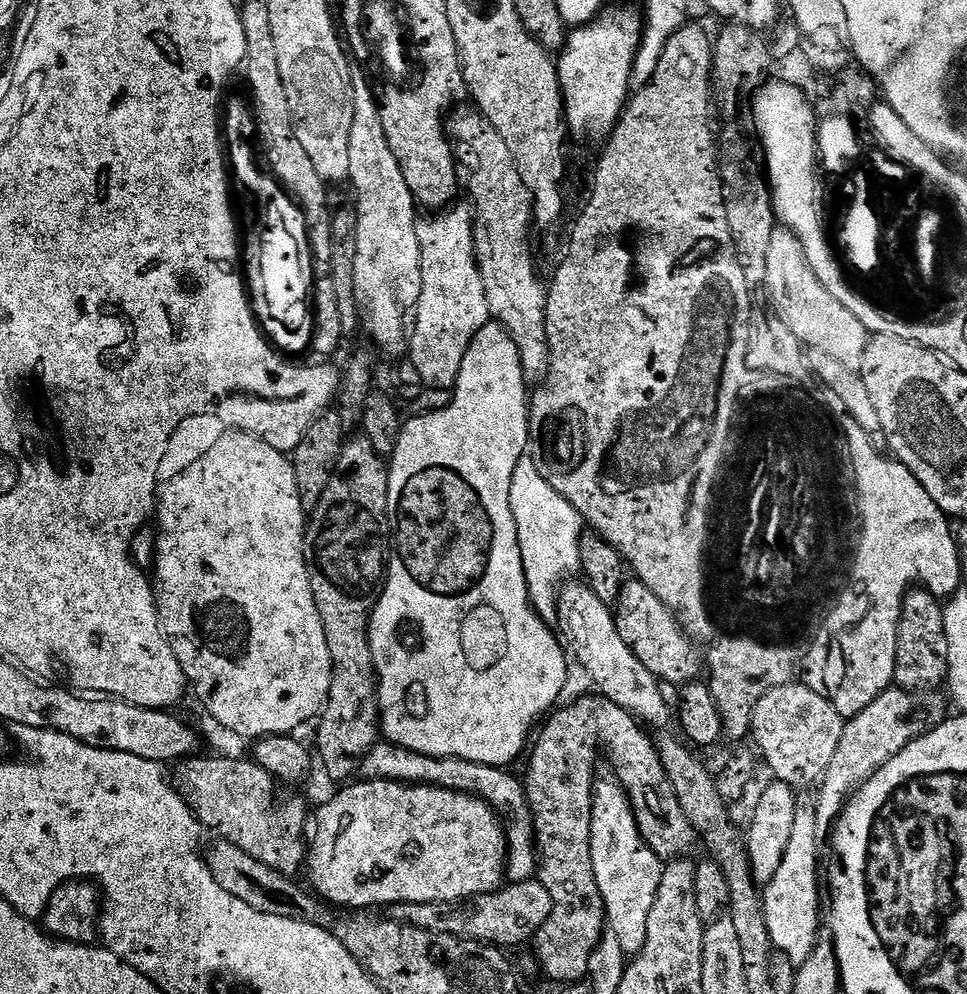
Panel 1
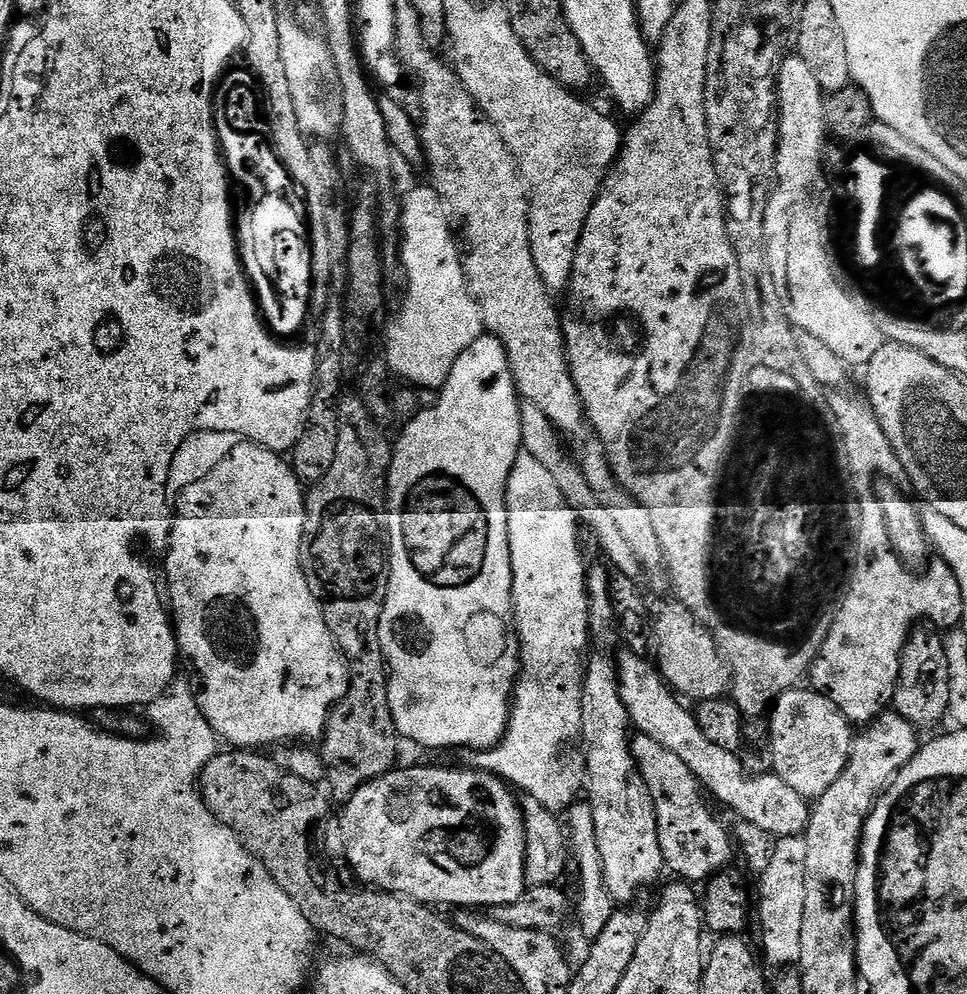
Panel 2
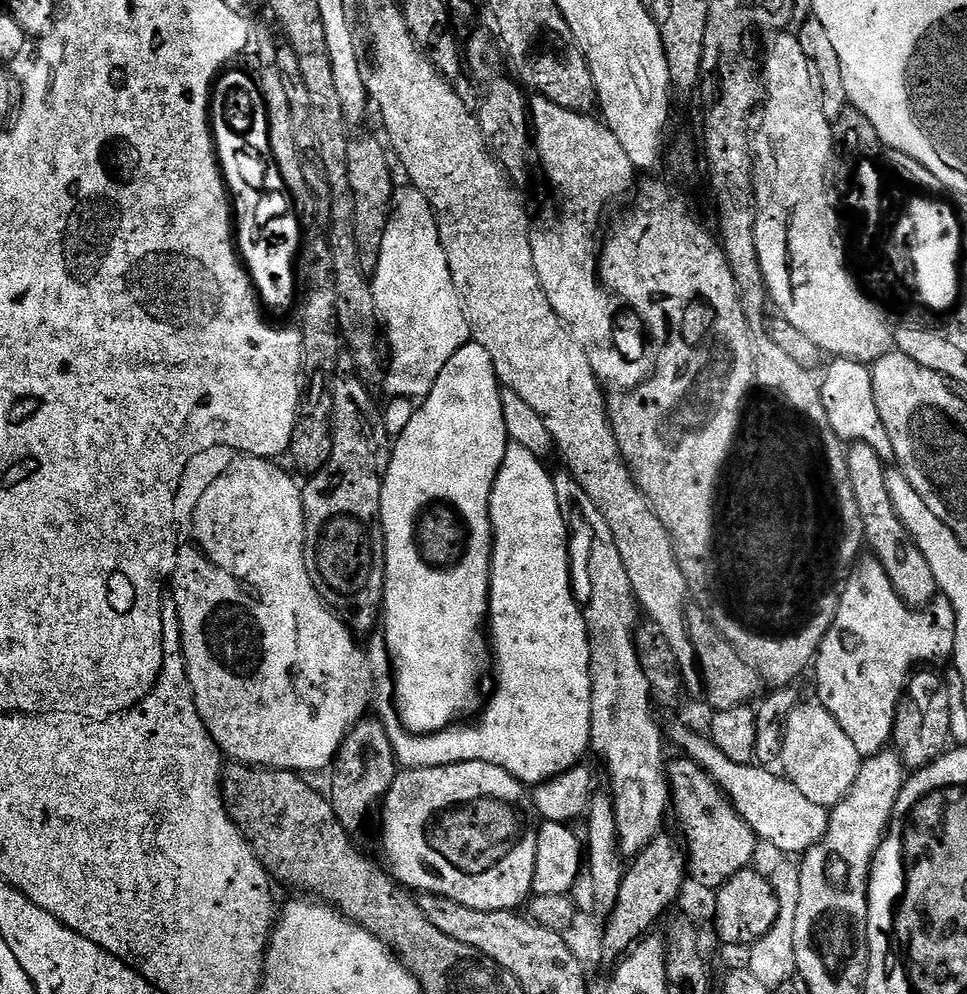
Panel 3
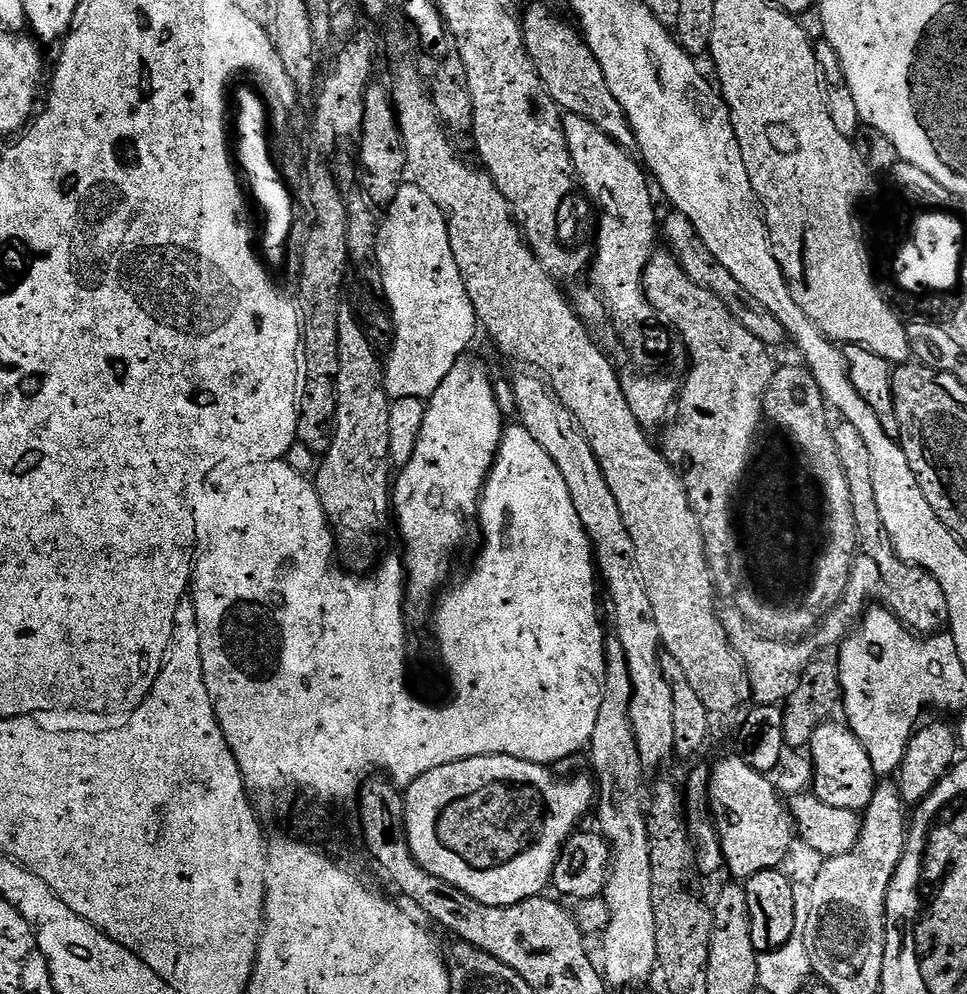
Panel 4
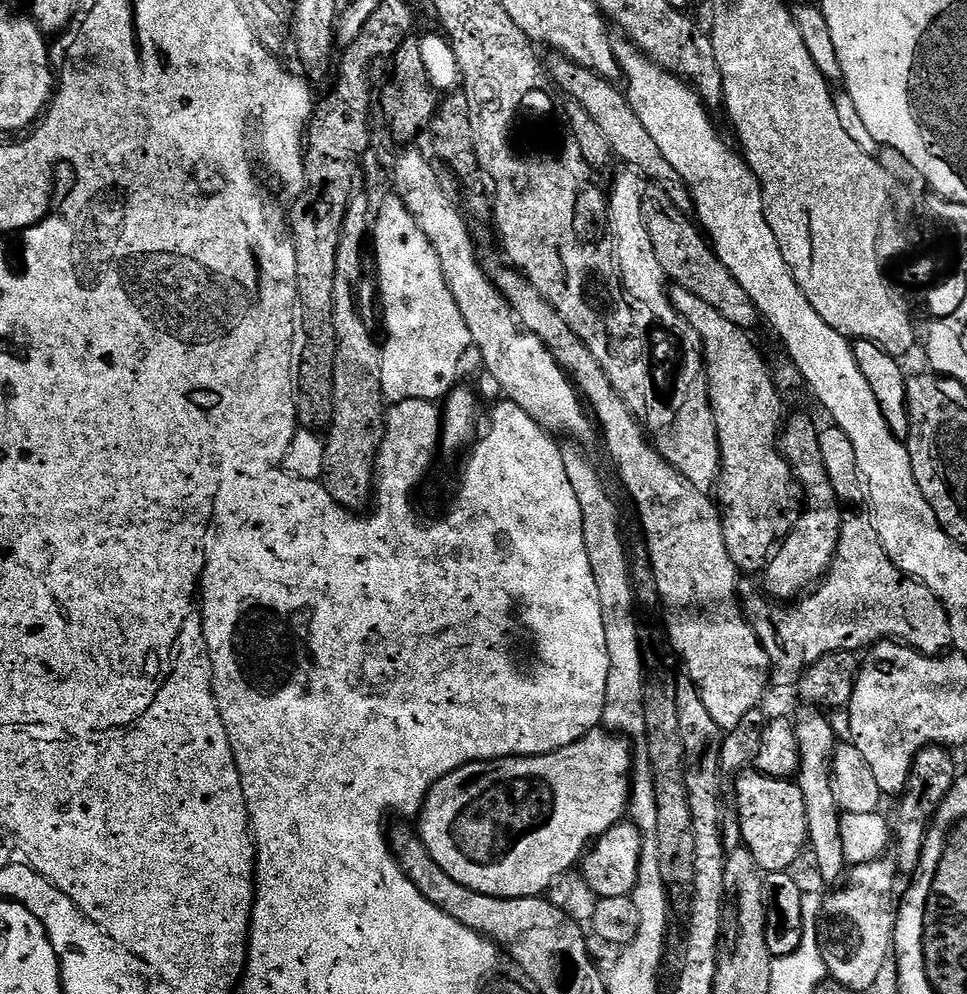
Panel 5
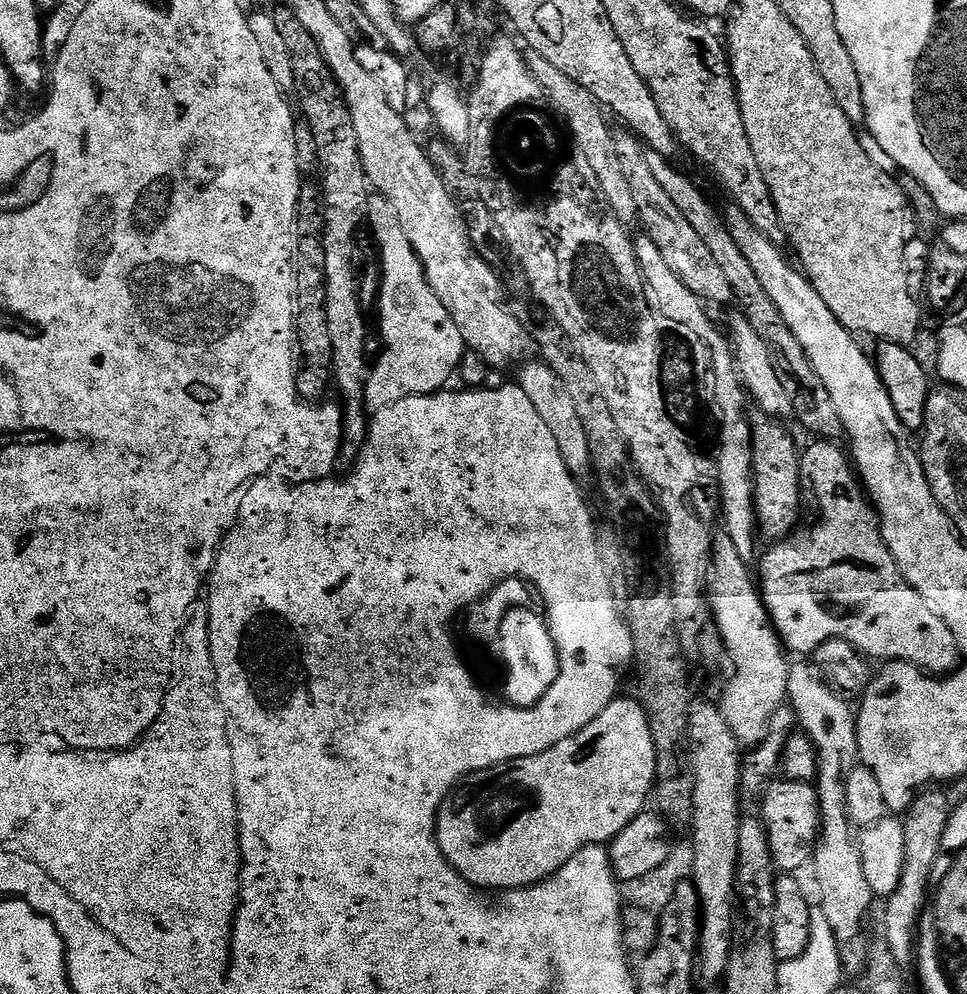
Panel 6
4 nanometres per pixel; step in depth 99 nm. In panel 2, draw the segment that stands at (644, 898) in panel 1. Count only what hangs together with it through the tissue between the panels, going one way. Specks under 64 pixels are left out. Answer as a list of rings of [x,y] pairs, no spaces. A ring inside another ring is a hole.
[[[596,656],[587,661],[586,677],[584,680],[584,730],[583,739],[588,739],[588,756],[586,755],[586,800],[592,804],[594,816],[594,830],[597,836],[597,854],[599,856],[598,868],[604,871],[602,880],[609,886],[609,892],[613,896],[615,903],[620,906],[628,906],[633,903],[632,900],[639,894],[643,888],[648,888],[660,876],[660,871],[665,871],[664,855],[662,854],[662,846],[660,845],[660,834],[658,830],[658,822],[656,821],[656,807],[652,801],[650,790],[646,786],[646,782],[642,778],[640,769],[636,767],[636,759],[632,757],[632,742],[630,739],[630,719],[628,716],[628,707],[622,702],[620,697],[620,681],[618,679],[618,664],[615,659],[611,660],[608,656]]]

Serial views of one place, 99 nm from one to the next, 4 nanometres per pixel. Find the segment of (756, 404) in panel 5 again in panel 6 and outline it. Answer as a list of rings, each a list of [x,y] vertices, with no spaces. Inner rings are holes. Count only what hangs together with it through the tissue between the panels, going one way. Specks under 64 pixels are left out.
[[[756,414],[756,417],[751,417],[750,425],[752,427],[752,482],[756,486],[756,519],[758,521],[758,528],[761,533],[764,532],[769,536],[769,541],[779,542],[792,535],[794,529],[797,527],[796,524],[800,520],[800,488],[802,492],[802,481],[800,479],[800,452],[798,447],[796,448],[796,440],[783,428],[779,419],[771,416],[765,416],[763,414]]]

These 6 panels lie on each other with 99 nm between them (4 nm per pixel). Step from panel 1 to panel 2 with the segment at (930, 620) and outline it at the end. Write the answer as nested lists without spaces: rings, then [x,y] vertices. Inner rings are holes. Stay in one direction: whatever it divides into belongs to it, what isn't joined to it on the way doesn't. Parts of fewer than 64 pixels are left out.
[[[920,626],[908,637],[900,659],[900,680],[896,683],[896,693],[892,696],[892,704],[895,712],[910,721],[917,730],[932,728],[935,724],[946,720],[950,706],[950,661],[946,659],[944,636],[939,631],[928,626]]]

